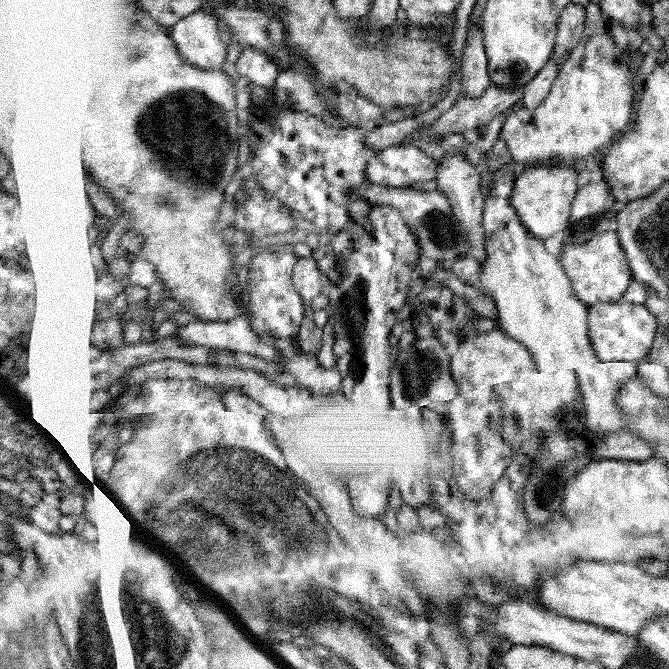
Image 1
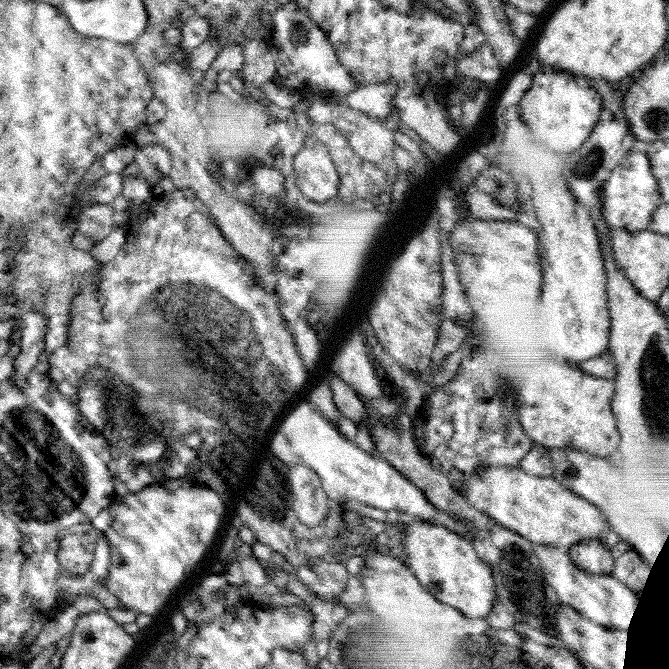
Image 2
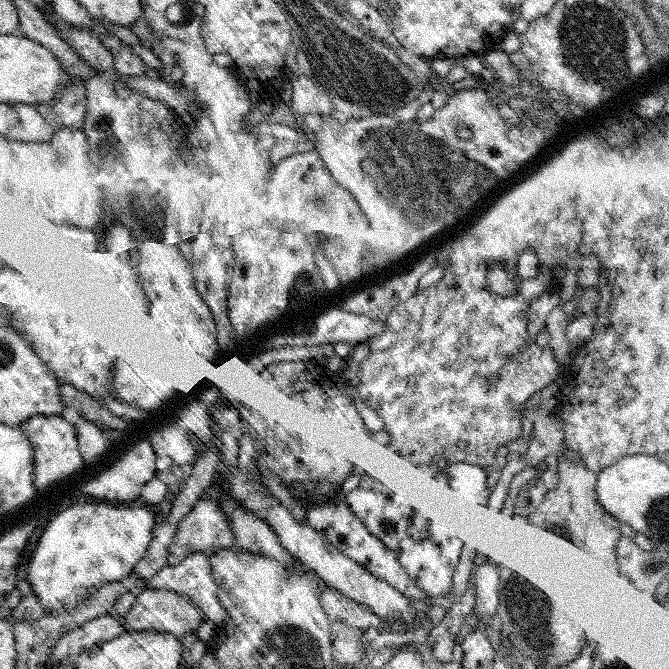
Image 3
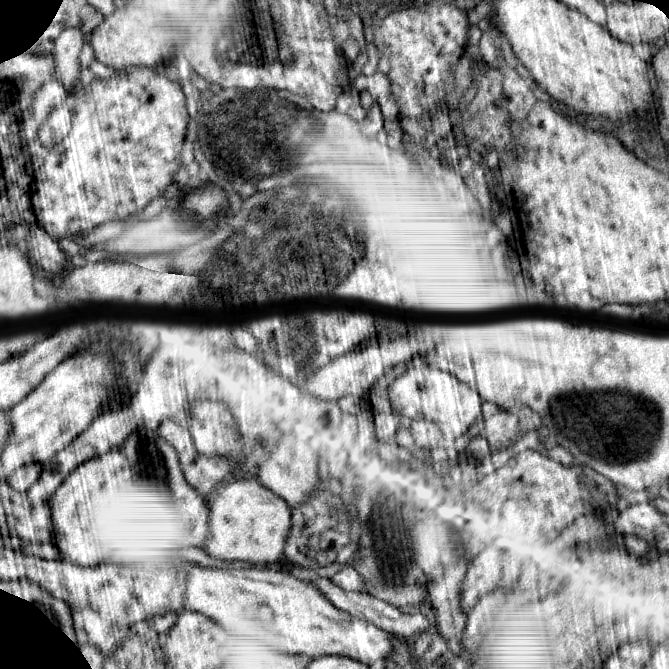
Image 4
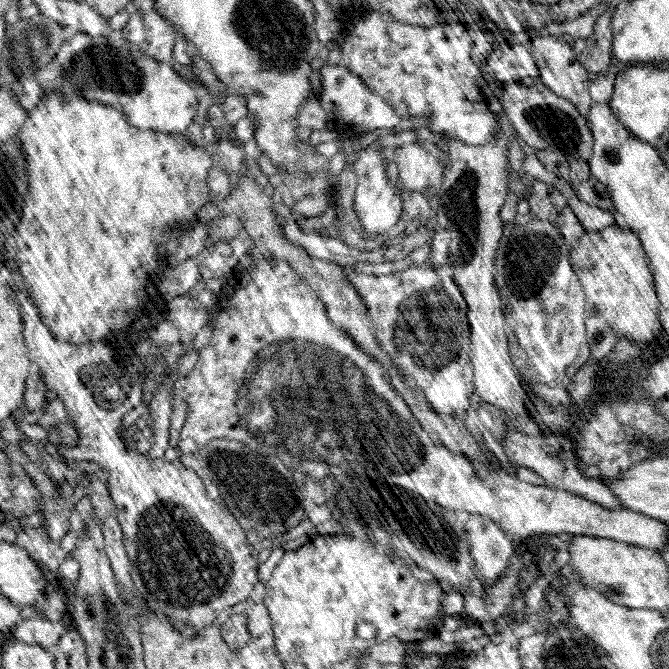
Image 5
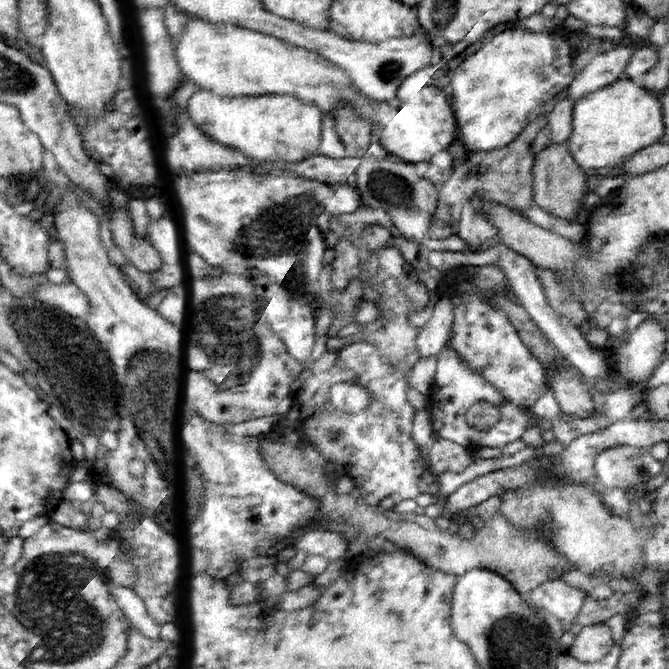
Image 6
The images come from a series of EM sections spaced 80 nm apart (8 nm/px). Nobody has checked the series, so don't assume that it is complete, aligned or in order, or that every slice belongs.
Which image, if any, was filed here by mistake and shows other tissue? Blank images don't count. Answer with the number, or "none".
none

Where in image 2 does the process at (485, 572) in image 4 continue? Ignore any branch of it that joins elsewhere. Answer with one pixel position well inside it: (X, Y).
(482, 66)

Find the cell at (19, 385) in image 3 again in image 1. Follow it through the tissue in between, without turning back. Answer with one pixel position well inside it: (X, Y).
(620, 332)

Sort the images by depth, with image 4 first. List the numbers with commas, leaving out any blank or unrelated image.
4, 1, 5, 2, 6, 3

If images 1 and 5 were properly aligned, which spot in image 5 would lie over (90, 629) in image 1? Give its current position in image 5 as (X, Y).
(153, 549)

